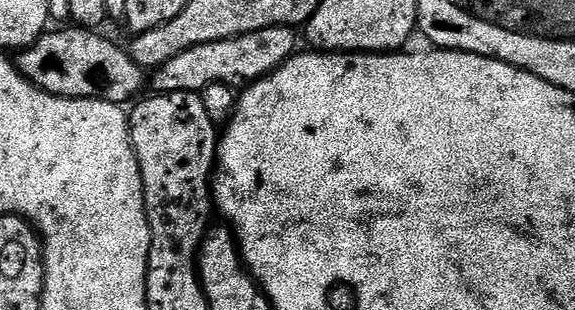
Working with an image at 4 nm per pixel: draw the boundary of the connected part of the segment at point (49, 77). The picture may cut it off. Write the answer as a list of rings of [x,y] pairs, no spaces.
[[[90,28],[54,29],[17,55],[17,68],[32,85],[61,98],[99,98],[119,104],[126,104],[129,98],[137,99],[143,93],[144,71],[132,60],[129,49],[121,50],[112,39]]]

